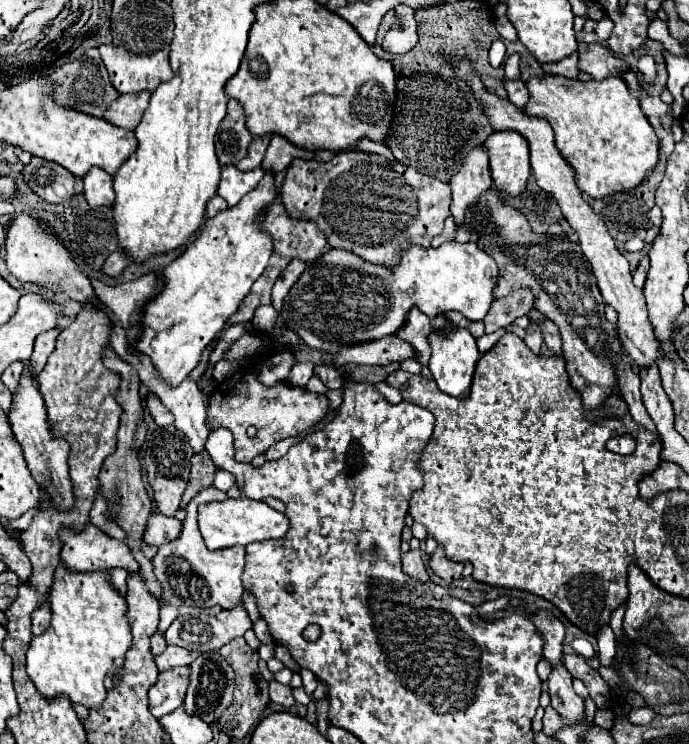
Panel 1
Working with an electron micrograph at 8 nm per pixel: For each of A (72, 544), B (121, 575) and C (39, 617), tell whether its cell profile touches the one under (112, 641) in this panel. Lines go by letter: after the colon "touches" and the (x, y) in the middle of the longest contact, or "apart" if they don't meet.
A: touches (81, 571)
B: touches (113, 584)
C: touches (50, 619)

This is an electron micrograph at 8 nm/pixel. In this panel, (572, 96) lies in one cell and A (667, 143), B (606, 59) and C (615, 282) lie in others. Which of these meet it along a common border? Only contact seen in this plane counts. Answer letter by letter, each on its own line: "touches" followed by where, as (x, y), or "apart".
A: touches (656, 134)
B: touches (606, 76)
C: touches (558, 149)

